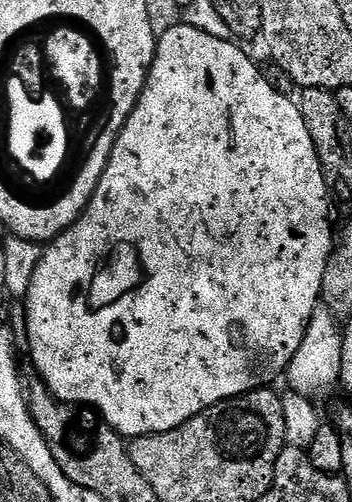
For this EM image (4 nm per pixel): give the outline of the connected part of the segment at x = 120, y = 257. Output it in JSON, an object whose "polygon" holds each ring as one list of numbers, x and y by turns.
{"polygon":[[179,22,174,24,166,33,157,37,158,45,154,50,154,61,150,66,150,73,144,82,144,88,130,117,124,122,116,142,112,146,112,154,106,163,104,174,88,202,88,206,82,211,81,216,70,227,65,228,60,235,45,245,39,265,32,276,31,285,24,299,26,305,26,340,30,343,30,360,38,371,37,379,46,385,52,395,64,401,66,404,85,406,98,413,108,426,112,426,124,438,135,436,151,436,157,432,176,430,184,422,188,422,196,414,208,410,214,404,221,404,224,400,231,400,234,396,245,396,247,392,253,392,255,388,265,388,271,382,285,373,287,366,292,362,296,350,300,350,300,342,304,342,304,334,308,330,308,322,312,314,320,306,322,298,322,283,324,282,324,270,328,266,331,246,334,244,334,231,330,219,332,201,330,192,326,189,326,179,322,173,320,160,316,154,316,148,312,146,312,136,308,134,308,126,304,126,304,118,300,114,297,103,290,100,282,92,277,92,266,81,266,76,237,48,239,45,233,39,221,40,212,38,212,34,204,34,204,30,196,30,191,24]]}

